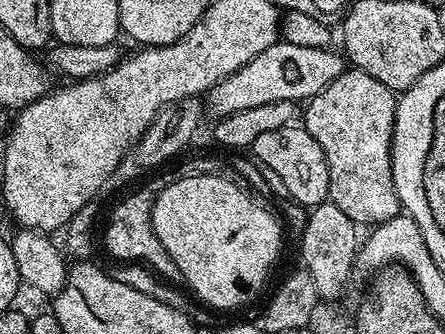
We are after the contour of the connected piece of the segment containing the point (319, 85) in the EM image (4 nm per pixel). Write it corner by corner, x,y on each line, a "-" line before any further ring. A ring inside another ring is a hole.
279,39
272,47
268,47
268,51
260,51
260,55
244,63
244,67
212,86
210,92
205,94
205,104
209,112
211,109
215,113
215,118
221,119
236,111
248,111
248,107
264,107
264,103
305,103
324,91
332,79
343,73
343,54
334,52
333,48
296,47
296,43

